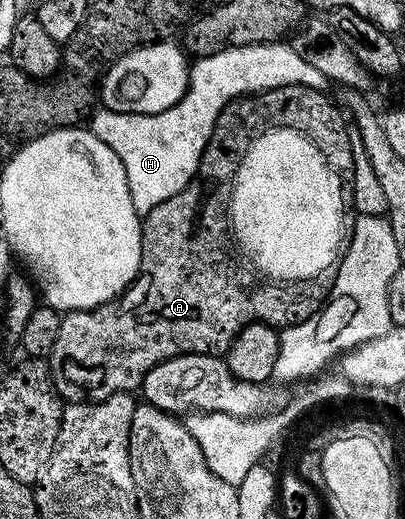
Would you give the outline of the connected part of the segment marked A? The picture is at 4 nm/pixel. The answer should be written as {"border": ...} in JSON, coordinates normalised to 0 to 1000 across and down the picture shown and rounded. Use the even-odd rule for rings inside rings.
{"border":[[[684,166],[627,183],[595,185],[553,206],[496,299],[481,345],[425,382],[390,391],[351,420],[343,532],[294,566],[289,578],[262,580],[257,588],[227,595],[178,595],[153,605],[141,653],[121,682],[121,701],[136,750],[158,775],[242,775],[269,769],[281,757],[323,757],[351,744],[353,726],[388,707],[388,699],[459,680],[548,690],[605,630],[667,626],[696,638],[716,626],[770,617],[773,607],[807,586],[812,549],[798,538],[711,541],[704,553],[674,553],[684,557],[617,557],[620,541],[600,520],[602,505],[580,487],[583,497],[570,489],[575,472],[565,462],[563,416],[570,356],[588,318],[605,304],[620,272],[664,249],[719,247],[748,256],[790,287],[793,299],[840,341],[872,341],[872,256],[840,204],[805,183],[800,173],[768,166]]]}

